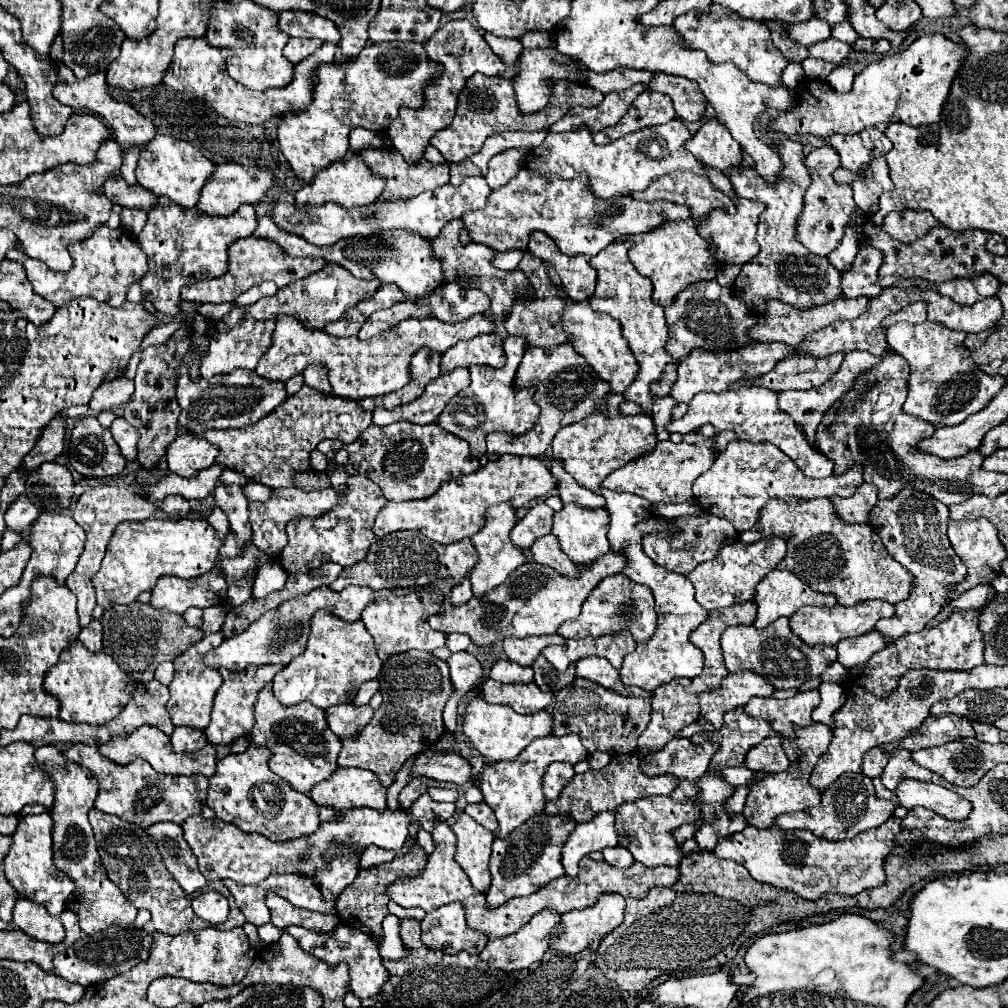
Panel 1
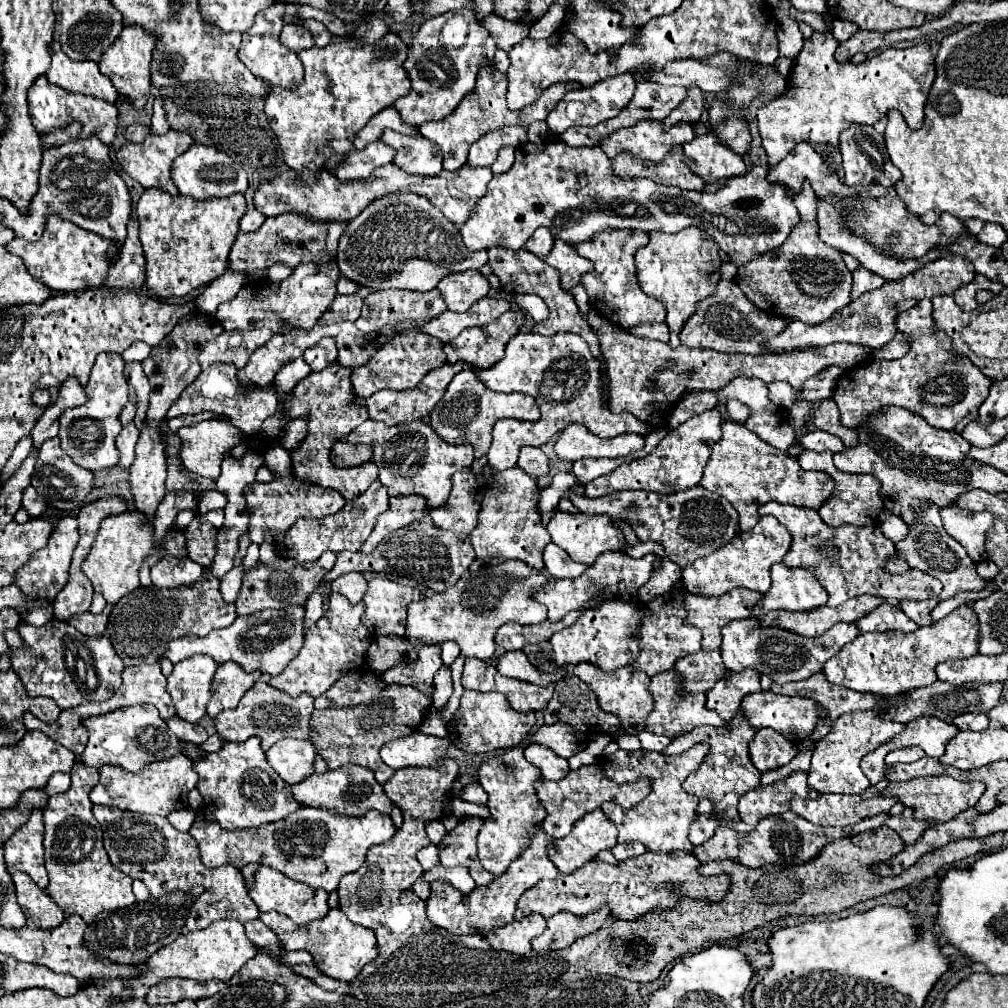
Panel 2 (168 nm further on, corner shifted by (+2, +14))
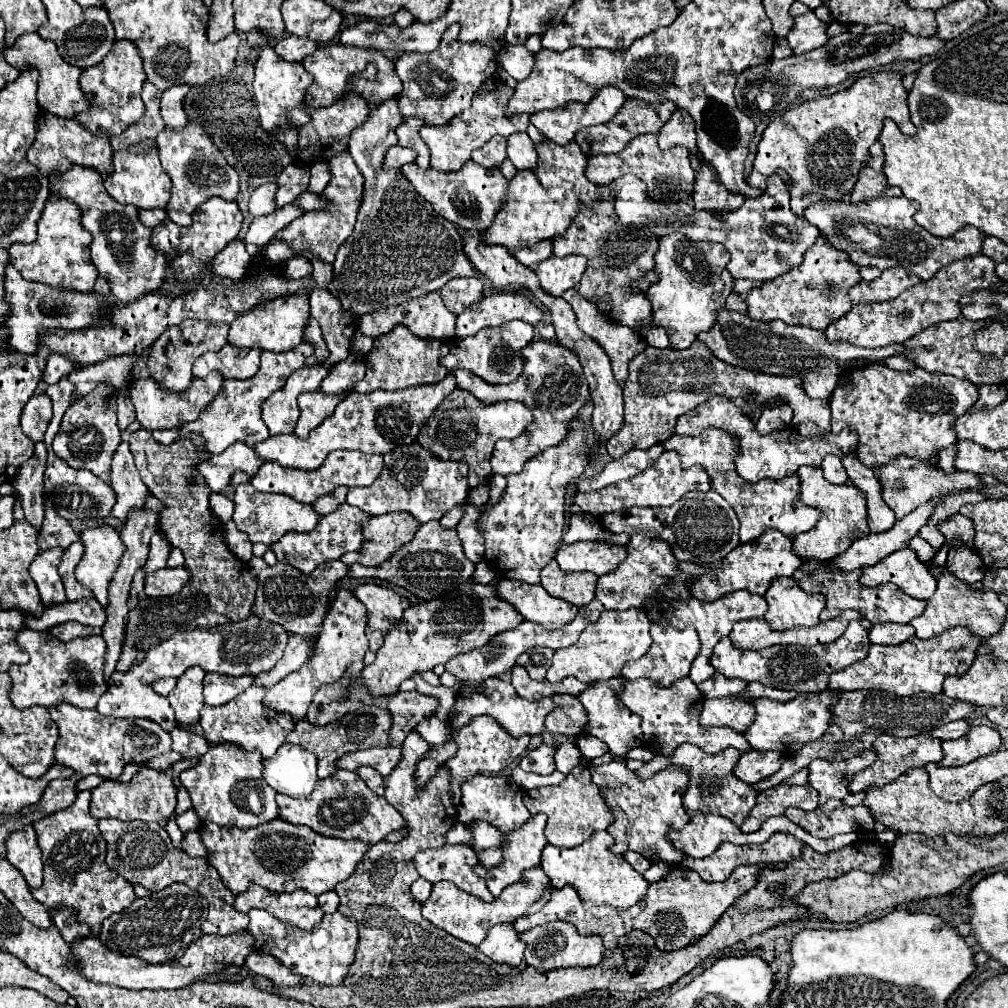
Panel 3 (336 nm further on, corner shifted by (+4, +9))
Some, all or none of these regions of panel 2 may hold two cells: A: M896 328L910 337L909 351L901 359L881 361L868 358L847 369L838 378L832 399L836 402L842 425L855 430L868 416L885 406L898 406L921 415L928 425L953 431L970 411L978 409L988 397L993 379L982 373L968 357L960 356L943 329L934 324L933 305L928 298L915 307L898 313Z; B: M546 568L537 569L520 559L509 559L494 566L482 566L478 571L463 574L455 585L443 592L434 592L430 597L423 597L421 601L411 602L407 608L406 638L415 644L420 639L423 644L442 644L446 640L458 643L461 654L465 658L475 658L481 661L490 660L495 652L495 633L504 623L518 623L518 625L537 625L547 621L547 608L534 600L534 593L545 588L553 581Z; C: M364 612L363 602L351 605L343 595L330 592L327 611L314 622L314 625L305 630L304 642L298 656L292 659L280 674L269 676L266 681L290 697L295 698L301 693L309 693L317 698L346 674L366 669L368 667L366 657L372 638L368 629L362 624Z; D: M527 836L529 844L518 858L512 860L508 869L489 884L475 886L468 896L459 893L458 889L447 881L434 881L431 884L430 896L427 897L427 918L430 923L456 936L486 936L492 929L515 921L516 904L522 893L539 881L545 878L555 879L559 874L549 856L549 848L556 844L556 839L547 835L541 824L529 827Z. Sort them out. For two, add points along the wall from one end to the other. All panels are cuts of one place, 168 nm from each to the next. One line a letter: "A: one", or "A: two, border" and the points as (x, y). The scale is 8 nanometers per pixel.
A: one
B: one
C: one
D: one

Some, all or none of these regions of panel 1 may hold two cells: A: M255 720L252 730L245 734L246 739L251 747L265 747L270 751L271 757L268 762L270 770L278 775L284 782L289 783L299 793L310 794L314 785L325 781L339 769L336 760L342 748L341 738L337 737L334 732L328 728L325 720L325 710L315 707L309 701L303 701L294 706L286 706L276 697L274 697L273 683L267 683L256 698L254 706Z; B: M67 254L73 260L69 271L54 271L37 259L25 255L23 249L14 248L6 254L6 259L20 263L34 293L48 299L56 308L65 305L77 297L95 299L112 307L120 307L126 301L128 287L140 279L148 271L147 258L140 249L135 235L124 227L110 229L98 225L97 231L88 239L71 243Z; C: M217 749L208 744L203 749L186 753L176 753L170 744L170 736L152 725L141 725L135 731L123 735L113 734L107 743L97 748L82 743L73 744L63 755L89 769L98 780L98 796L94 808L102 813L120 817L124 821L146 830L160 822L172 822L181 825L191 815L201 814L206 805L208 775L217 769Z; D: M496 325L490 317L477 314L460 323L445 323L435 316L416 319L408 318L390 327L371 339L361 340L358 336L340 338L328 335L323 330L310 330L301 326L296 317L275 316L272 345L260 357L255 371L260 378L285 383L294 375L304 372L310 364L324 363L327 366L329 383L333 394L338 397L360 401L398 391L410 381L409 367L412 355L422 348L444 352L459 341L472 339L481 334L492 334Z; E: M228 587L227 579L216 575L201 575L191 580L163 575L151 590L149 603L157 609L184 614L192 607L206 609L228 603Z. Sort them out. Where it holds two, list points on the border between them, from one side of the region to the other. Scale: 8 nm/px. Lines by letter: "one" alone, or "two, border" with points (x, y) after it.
A: one
B: one
C: two, border (97, 747), (101, 754), (118, 764), (126, 764), (141, 758), (161, 773), (206, 773)
D: one
E: one

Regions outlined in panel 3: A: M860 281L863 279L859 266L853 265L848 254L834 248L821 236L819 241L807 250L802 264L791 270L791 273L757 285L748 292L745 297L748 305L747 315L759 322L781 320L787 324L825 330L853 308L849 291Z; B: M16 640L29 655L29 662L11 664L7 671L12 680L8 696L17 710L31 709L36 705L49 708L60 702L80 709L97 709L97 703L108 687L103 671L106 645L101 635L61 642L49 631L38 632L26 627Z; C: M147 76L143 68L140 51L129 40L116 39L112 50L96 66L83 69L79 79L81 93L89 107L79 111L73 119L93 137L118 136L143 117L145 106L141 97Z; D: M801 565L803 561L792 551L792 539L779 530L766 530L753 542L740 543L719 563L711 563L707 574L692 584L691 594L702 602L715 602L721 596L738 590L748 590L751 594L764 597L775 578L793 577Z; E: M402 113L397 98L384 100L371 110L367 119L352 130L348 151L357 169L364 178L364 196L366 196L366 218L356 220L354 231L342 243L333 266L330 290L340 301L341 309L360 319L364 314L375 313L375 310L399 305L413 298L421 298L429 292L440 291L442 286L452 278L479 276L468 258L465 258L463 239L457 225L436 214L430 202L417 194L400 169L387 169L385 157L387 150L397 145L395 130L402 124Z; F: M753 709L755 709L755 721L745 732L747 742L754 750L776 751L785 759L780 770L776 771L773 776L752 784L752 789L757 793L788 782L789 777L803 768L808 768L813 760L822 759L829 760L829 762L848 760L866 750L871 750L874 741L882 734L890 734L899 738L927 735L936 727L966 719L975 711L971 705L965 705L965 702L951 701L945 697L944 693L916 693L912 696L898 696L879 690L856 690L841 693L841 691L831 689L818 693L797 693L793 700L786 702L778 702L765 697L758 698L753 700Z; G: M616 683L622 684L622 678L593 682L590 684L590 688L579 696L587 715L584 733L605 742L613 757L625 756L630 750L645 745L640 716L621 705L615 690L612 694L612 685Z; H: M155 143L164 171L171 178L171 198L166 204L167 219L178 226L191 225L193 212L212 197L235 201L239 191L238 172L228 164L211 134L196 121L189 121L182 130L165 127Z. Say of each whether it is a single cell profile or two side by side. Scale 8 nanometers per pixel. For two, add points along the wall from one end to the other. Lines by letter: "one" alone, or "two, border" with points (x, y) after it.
A: one
B: one
C: one
D: one
E: one
F: two, border (841, 693), (832, 707), (832, 722), (827, 729), (819, 737), (805, 744), (785, 759)
G: one
H: one

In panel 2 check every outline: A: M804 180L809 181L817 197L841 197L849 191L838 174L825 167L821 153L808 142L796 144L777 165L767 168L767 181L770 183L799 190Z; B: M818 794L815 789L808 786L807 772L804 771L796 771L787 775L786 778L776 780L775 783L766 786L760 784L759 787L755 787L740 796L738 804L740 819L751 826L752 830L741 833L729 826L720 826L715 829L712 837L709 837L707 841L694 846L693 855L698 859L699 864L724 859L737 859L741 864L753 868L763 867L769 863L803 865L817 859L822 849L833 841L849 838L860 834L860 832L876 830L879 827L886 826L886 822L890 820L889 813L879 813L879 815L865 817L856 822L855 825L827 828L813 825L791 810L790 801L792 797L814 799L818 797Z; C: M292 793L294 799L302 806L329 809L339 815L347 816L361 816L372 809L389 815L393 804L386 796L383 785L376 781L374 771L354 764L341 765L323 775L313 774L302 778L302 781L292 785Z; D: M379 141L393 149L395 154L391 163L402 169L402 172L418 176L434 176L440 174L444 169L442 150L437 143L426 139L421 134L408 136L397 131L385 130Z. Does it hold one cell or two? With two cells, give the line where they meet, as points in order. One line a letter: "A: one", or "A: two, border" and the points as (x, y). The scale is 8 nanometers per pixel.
A: one
B: two, border (790, 810), (787, 809), (763, 817), (752, 829)
C: one
D: one

